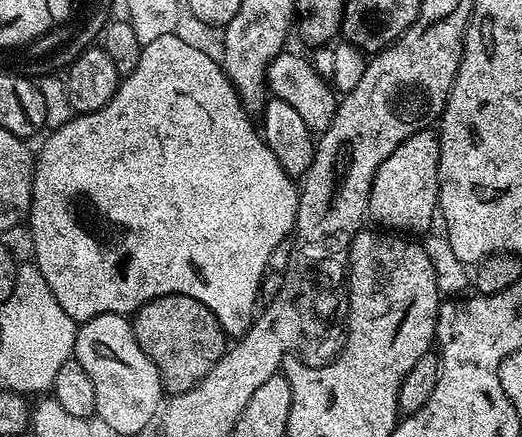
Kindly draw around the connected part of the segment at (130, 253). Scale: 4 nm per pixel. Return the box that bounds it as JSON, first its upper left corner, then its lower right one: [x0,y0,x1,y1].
[25,33,300,336]

